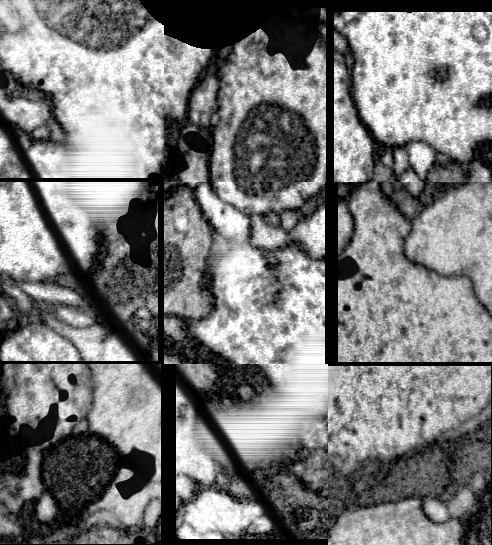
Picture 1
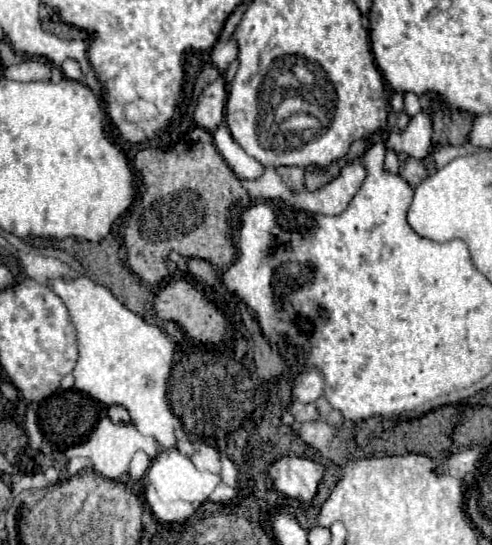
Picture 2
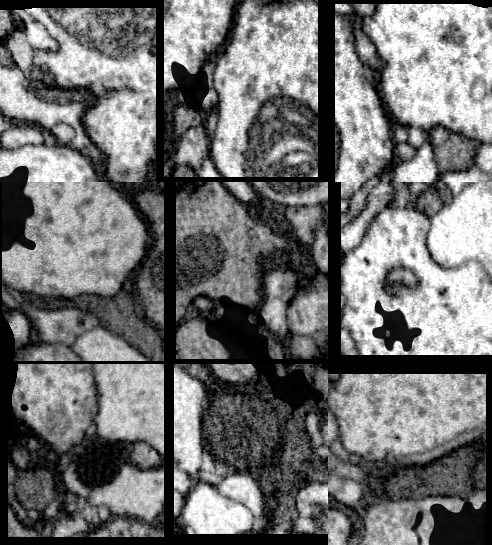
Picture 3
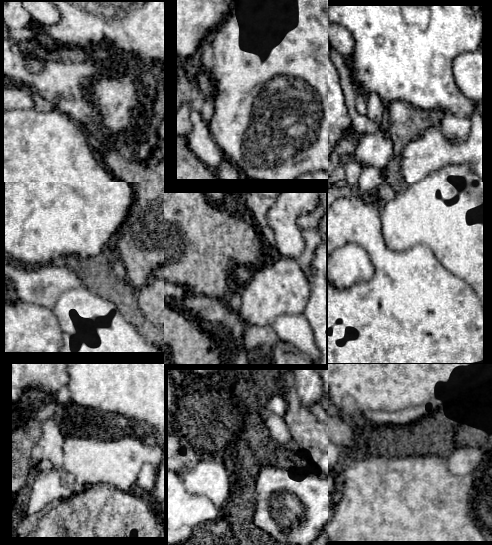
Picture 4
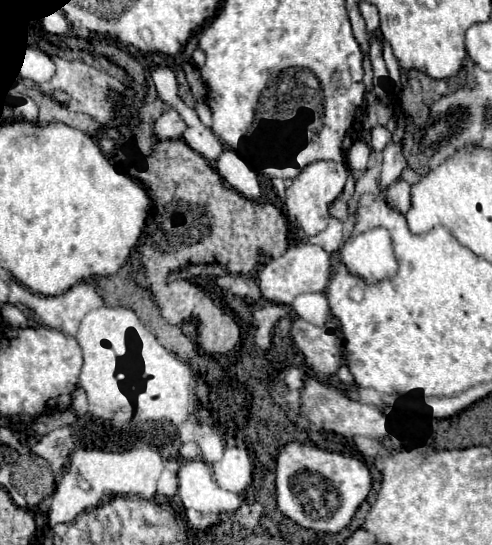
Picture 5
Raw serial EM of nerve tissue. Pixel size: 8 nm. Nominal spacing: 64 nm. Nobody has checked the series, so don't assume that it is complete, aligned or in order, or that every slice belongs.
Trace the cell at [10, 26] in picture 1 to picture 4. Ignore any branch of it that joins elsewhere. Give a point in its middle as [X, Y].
[42, 12]

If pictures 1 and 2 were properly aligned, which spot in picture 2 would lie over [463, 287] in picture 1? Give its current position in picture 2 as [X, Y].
[462, 255]

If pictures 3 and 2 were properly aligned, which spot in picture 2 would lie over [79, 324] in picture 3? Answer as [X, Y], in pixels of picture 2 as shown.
[67, 268]

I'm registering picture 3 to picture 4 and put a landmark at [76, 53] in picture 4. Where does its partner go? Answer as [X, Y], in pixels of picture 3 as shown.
[86, 88]

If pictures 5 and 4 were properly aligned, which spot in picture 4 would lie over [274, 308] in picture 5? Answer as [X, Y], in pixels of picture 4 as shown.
[254, 331]

